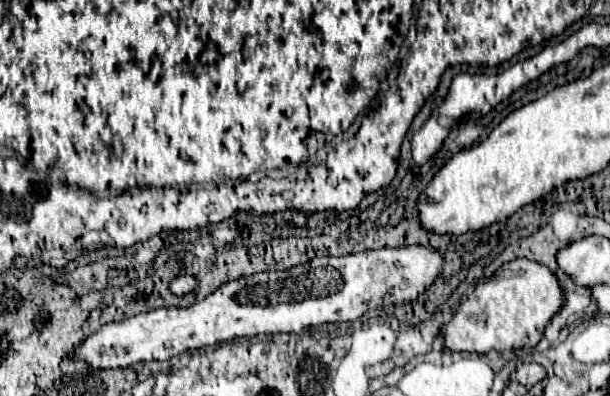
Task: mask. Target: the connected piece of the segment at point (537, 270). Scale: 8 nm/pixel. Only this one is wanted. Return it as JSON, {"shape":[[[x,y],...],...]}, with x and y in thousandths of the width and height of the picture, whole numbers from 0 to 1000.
{"shape":[[[844,652],[815,677],[808,697],[785,707],[775,742],[759,758],[739,813],[723,838],[730,884],[798,894],[802,884],[877,874],[920,768],[923,732],[897,672],[864,652]]]}

